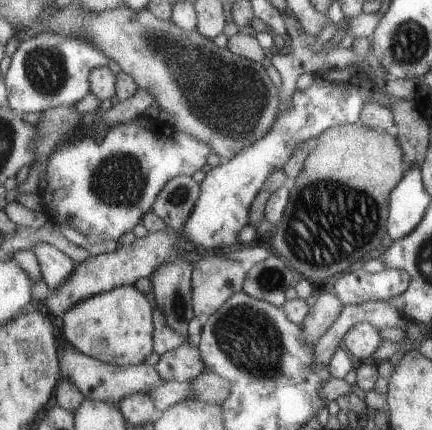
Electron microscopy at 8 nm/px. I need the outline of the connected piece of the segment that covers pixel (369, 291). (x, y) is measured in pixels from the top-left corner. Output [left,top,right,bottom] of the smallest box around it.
[334,269,413,305]

